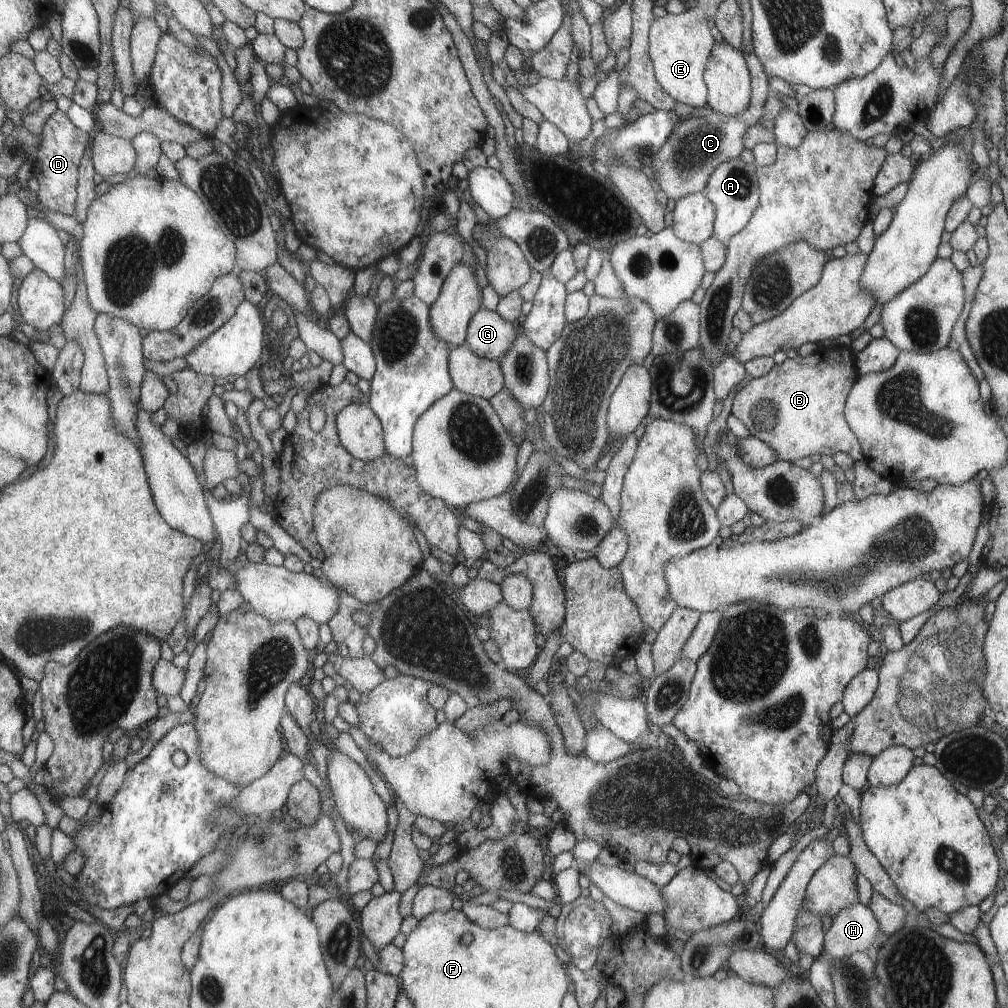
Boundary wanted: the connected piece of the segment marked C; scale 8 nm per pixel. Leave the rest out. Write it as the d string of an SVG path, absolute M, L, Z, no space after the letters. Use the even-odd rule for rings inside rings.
M743 51L742 54L746 58L750 72L750 105L747 106L747 109L736 116L726 116L707 109L707 112L699 117L681 119L665 138L661 148L655 150L653 158L649 160L651 162L649 166L653 170L652 181L654 181L655 188L663 191L667 198L673 201L686 197L687 194L704 191L710 175L723 162L731 158L739 158L739 154L745 148L743 134L762 117L763 106L771 92L768 78L753 51Z

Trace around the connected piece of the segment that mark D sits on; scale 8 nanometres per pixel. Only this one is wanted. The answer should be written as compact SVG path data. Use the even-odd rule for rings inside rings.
M57 110L47 120L42 136L43 142L34 162L34 176L40 183L38 198L43 208L62 215L74 216L78 203L79 168L82 166L91 136L75 126L69 116L61 110Z

